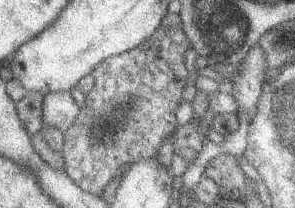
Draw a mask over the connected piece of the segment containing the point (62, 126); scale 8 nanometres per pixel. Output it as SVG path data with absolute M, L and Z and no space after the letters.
M69 91L48 92L42 97L42 121L45 127L63 132L74 123L79 111Z

